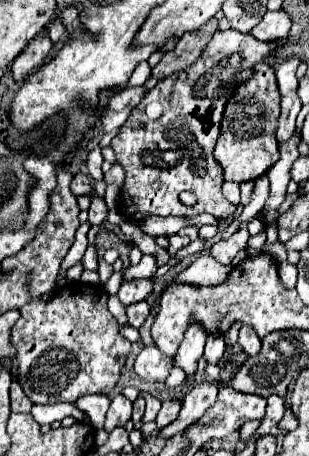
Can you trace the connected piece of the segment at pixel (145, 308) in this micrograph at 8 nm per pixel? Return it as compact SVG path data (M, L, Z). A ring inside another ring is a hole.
M141 302L141 304L133 304L127 308L127 316L129 316L129 324L133 328L141 328L141 324L147 320L149 316L149 304Z

